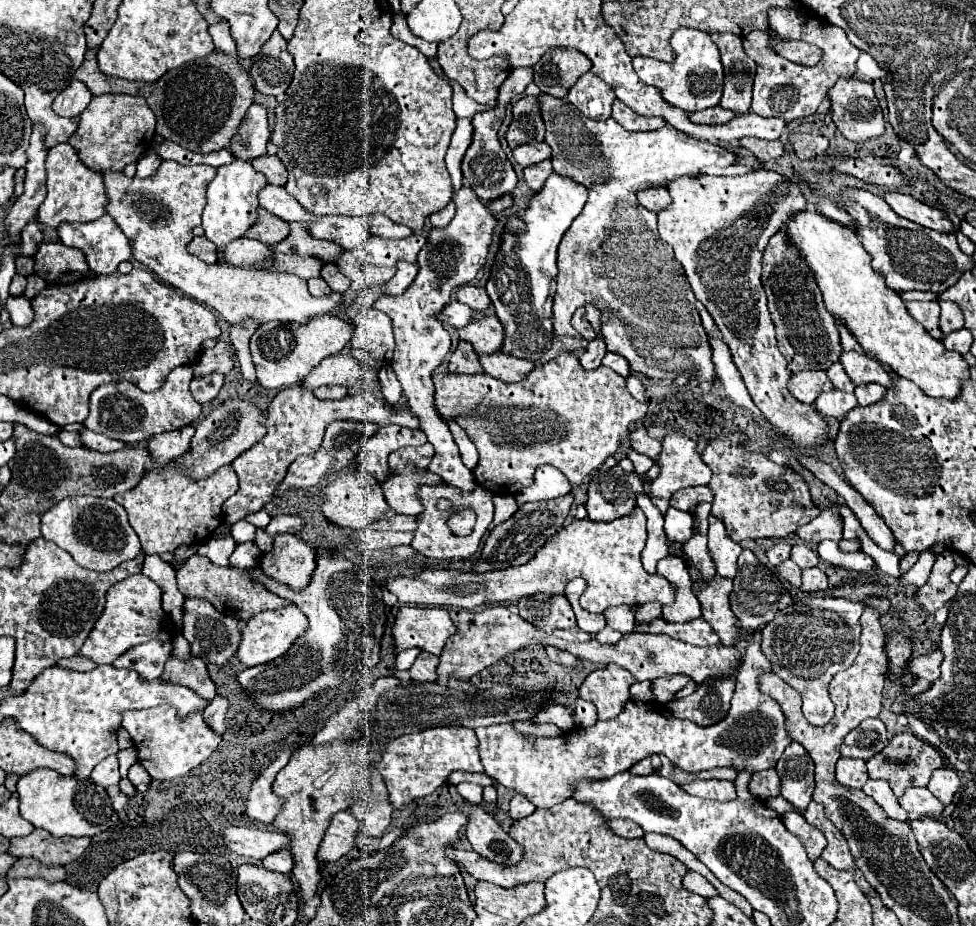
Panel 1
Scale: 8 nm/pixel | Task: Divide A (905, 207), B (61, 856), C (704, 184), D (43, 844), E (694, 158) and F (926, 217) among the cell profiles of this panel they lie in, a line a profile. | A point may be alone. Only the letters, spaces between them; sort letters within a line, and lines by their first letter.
A F
B D
C
E

